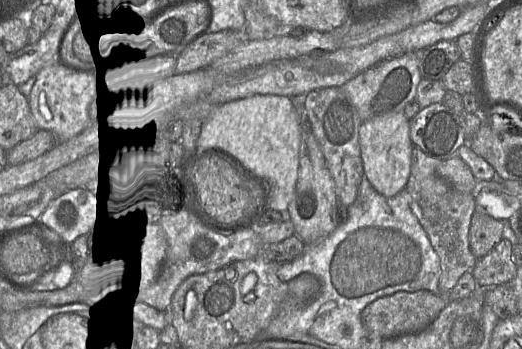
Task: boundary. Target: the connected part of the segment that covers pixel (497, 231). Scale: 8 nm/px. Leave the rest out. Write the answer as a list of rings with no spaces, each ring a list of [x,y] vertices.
[[[476,209],[471,219],[470,247],[477,259],[488,254],[502,239],[504,223]]]

